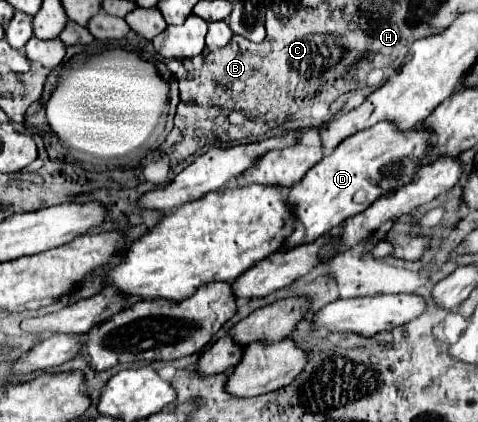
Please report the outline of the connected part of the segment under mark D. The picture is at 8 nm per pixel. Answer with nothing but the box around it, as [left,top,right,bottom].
[278,123,430,251]

